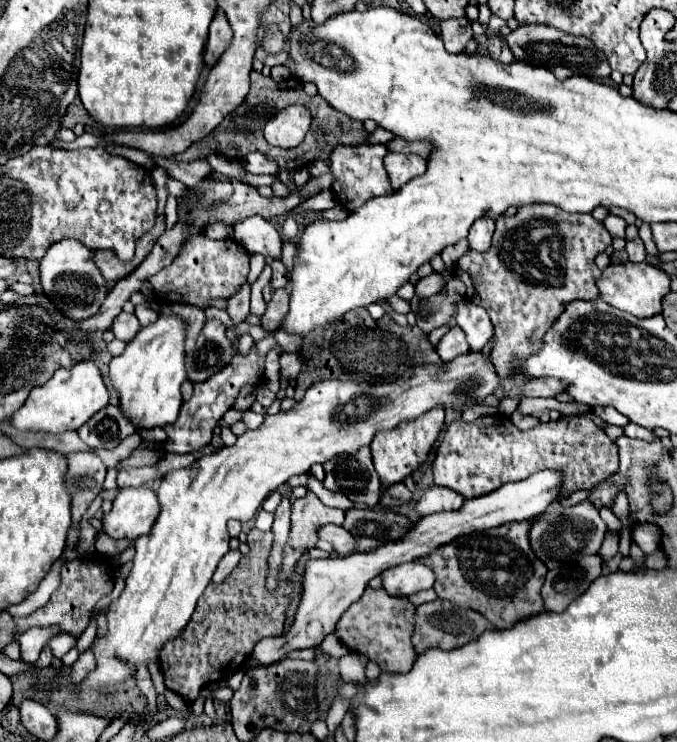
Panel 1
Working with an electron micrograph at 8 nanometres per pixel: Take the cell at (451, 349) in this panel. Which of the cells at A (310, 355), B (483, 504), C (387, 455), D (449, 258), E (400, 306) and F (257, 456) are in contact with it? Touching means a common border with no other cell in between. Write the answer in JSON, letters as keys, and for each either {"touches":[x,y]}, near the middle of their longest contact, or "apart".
{"A":{"touches":[439,355]},"B":"apart","C":"apart","D":"apart","E":"apart","F":{"touches":[458,356]}}

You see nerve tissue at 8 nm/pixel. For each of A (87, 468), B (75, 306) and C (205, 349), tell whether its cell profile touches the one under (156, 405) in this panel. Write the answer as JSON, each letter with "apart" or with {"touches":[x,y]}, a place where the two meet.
{"A":"apart","B":"apart","C":{"touches":[185,367]}}

